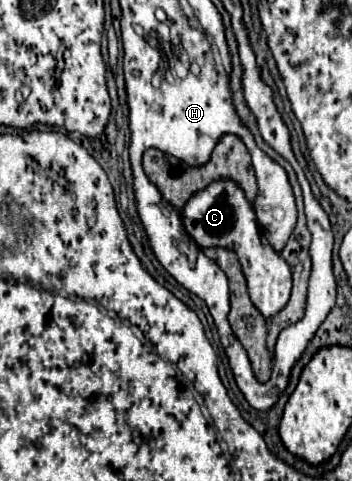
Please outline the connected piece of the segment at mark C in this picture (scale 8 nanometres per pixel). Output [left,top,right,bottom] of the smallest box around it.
[181,180,291,320]

